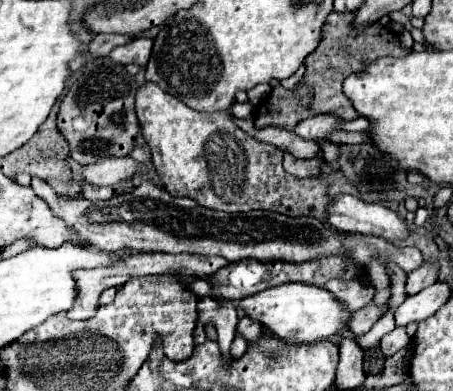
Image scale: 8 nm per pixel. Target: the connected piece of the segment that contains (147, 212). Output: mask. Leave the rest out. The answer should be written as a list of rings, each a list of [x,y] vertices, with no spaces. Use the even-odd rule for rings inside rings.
[[[36,177],[32,179],[32,189],[40,199],[44,199],[48,203],[48,207],[52,209],[52,213],[56,217],[60,217],[68,227],[72,227],[82,239],[86,239],[88,243],[92,243],[94,247],[104,249],[104,251],[118,251],[122,247],[138,247],[138,251],[142,251],[142,253],[152,253],[152,251],[202,253],[202,255],[220,255],[220,257],[228,259],[230,263],[236,263],[242,259],[256,259],[262,263],[268,263],[268,261],[306,263],[306,261],[320,259],[320,257],[350,253],[350,259],[362,267],[368,267],[376,255],[378,261],[386,267],[388,275],[390,275],[388,261],[394,261],[406,275],[410,275],[414,269],[418,269],[424,263],[422,253],[416,247],[396,247],[380,237],[362,235],[362,233],[342,233],[314,217],[288,217],[288,215],[274,213],[274,211],[248,211],[248,213],[230,215],[224,211],[214,211],[214,209],[202,207],[190,197],[174,197],[166,189],[162,189],[150,181],[144,181],[132,193],[116,195],[110,201],[88,201],[82,197],[64,197],[64,195],[58,195],[46,181],[36,179]]]

